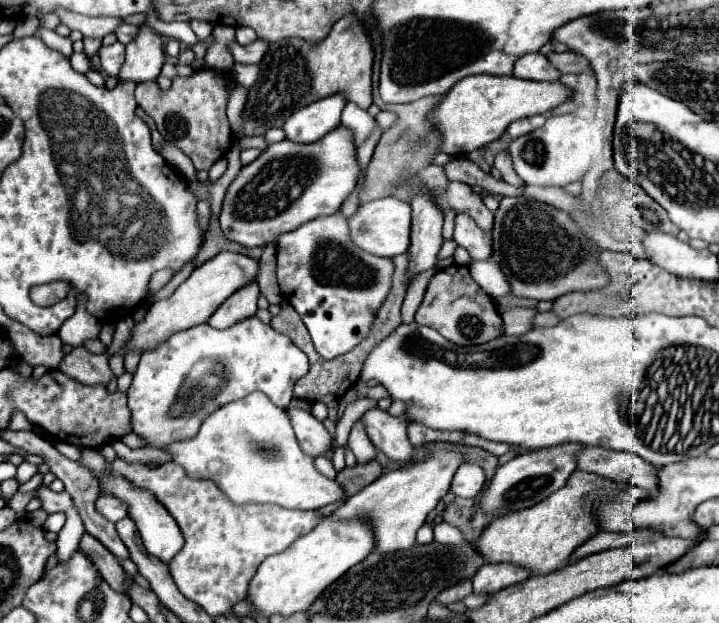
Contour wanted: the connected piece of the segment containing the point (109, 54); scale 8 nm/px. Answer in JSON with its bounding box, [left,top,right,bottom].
[98,42,124,76]

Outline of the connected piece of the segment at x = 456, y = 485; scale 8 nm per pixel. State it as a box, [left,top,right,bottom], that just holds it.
[452,462,484,498]

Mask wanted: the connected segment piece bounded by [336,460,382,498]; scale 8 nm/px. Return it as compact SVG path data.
M374 460L370 464L356 464L354 468L344 468L336 474L336 482L346 490L348 498L360 492L364 486L374 482L382 474L380 464Z

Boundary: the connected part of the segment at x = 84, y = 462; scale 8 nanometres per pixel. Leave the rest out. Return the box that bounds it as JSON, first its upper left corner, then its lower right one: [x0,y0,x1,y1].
[78,448,184,564]

